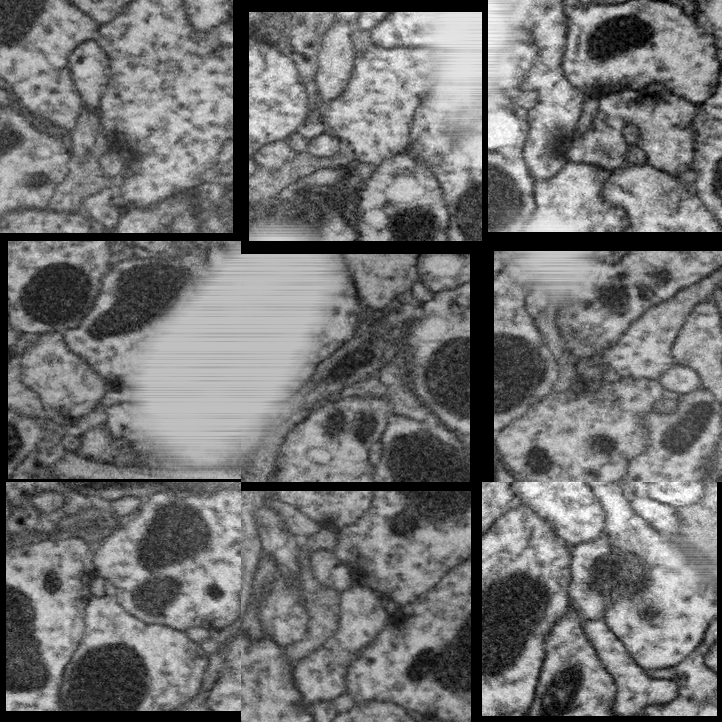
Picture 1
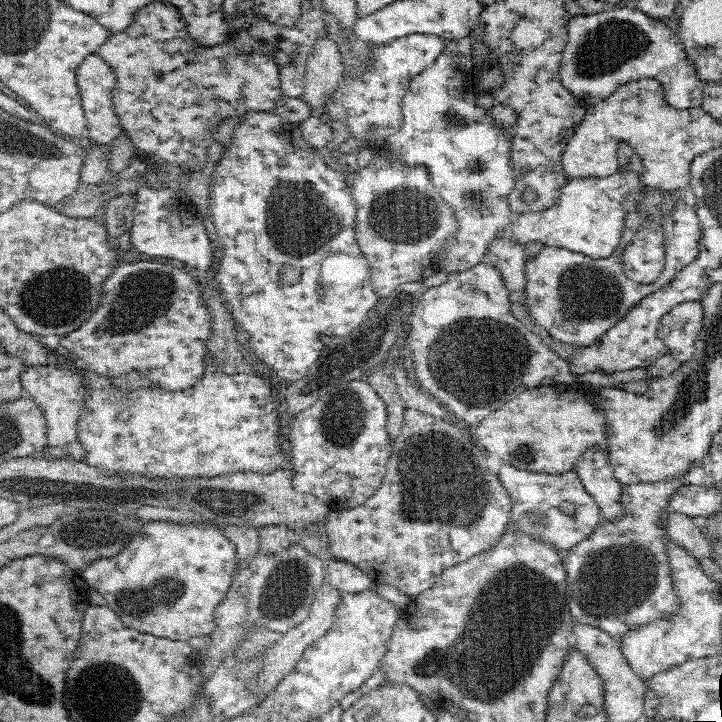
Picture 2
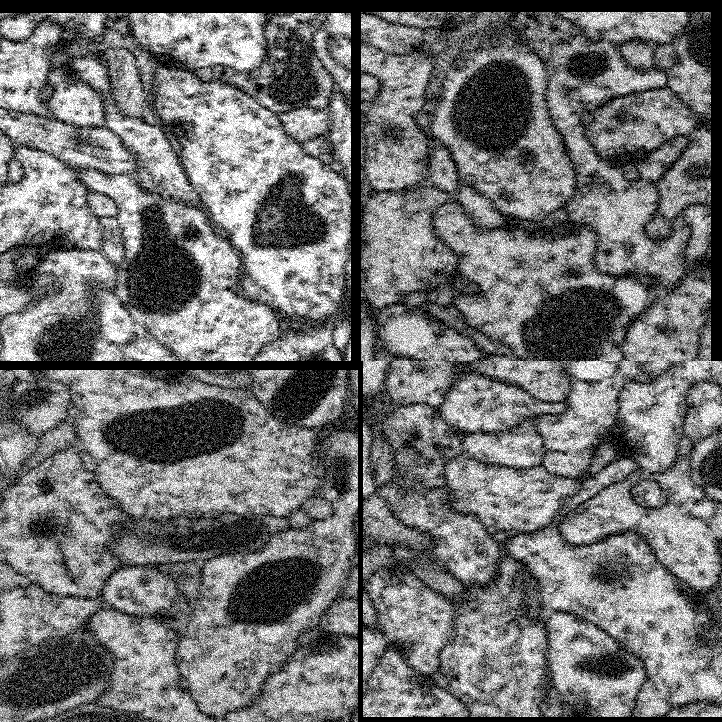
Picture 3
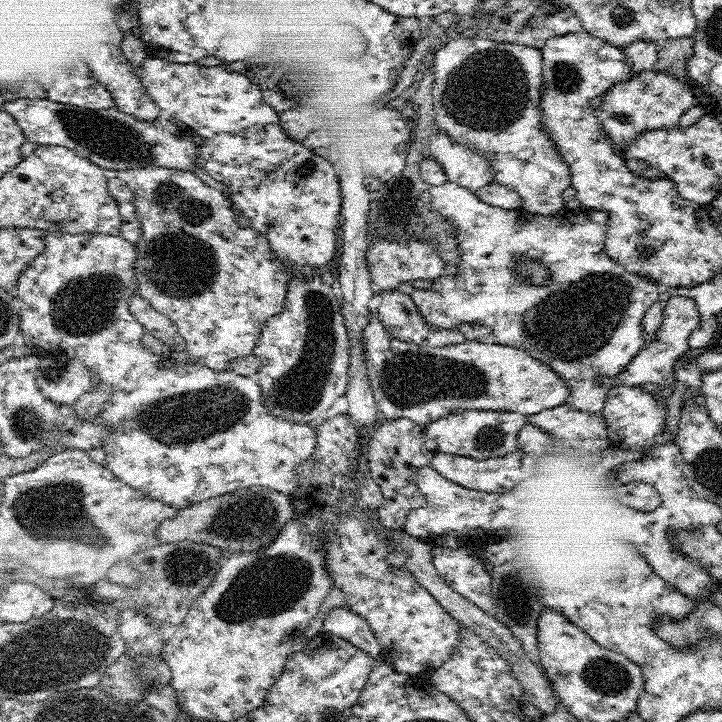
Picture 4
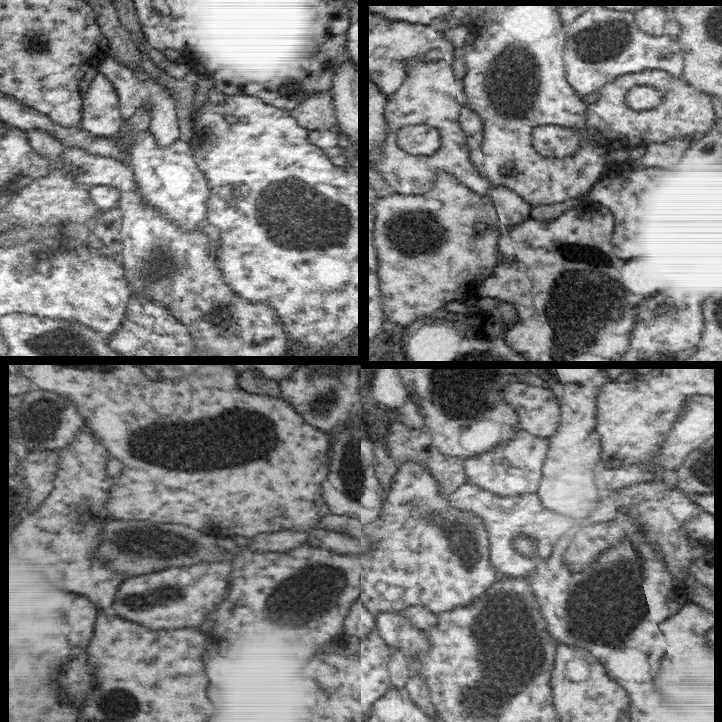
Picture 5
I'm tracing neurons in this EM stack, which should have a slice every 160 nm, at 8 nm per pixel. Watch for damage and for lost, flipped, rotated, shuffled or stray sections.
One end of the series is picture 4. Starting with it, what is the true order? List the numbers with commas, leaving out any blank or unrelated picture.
4, 3, 5, 2, 1

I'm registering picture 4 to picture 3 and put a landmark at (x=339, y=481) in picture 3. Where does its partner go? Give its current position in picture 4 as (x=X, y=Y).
(x=341, y=473)

